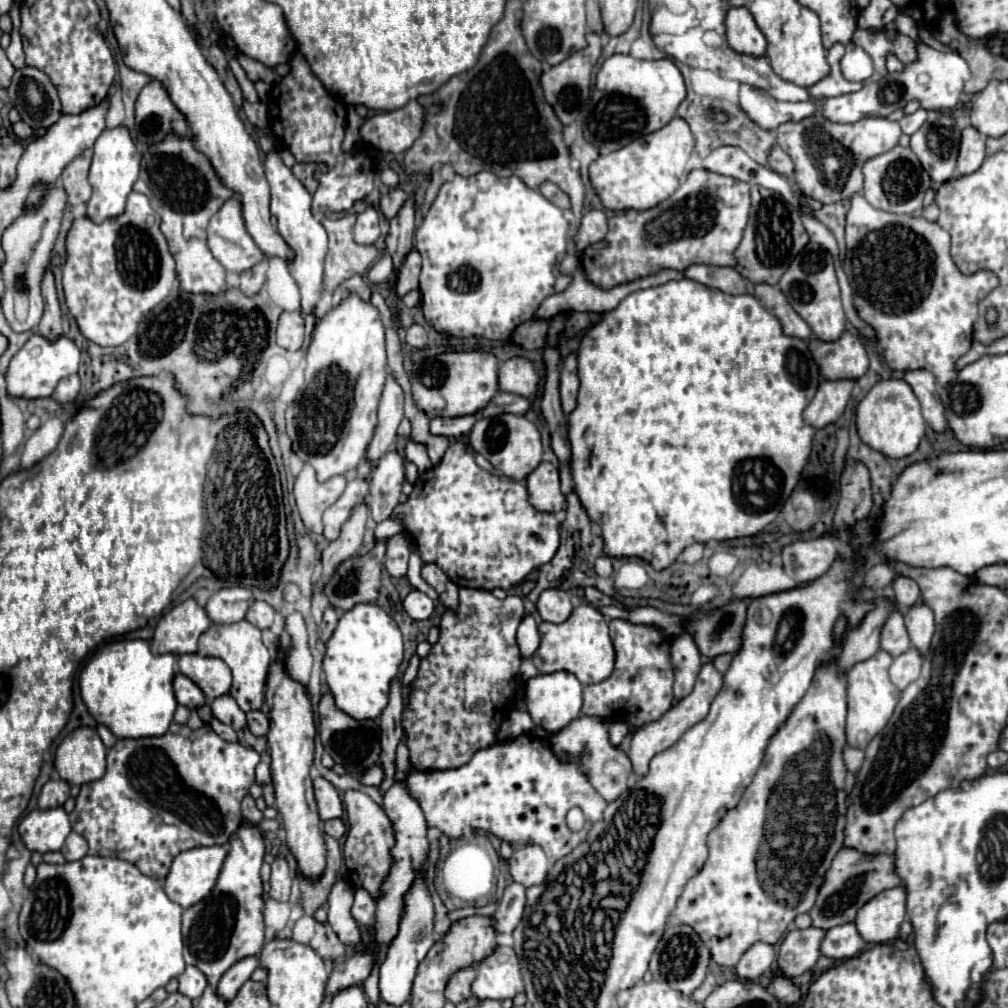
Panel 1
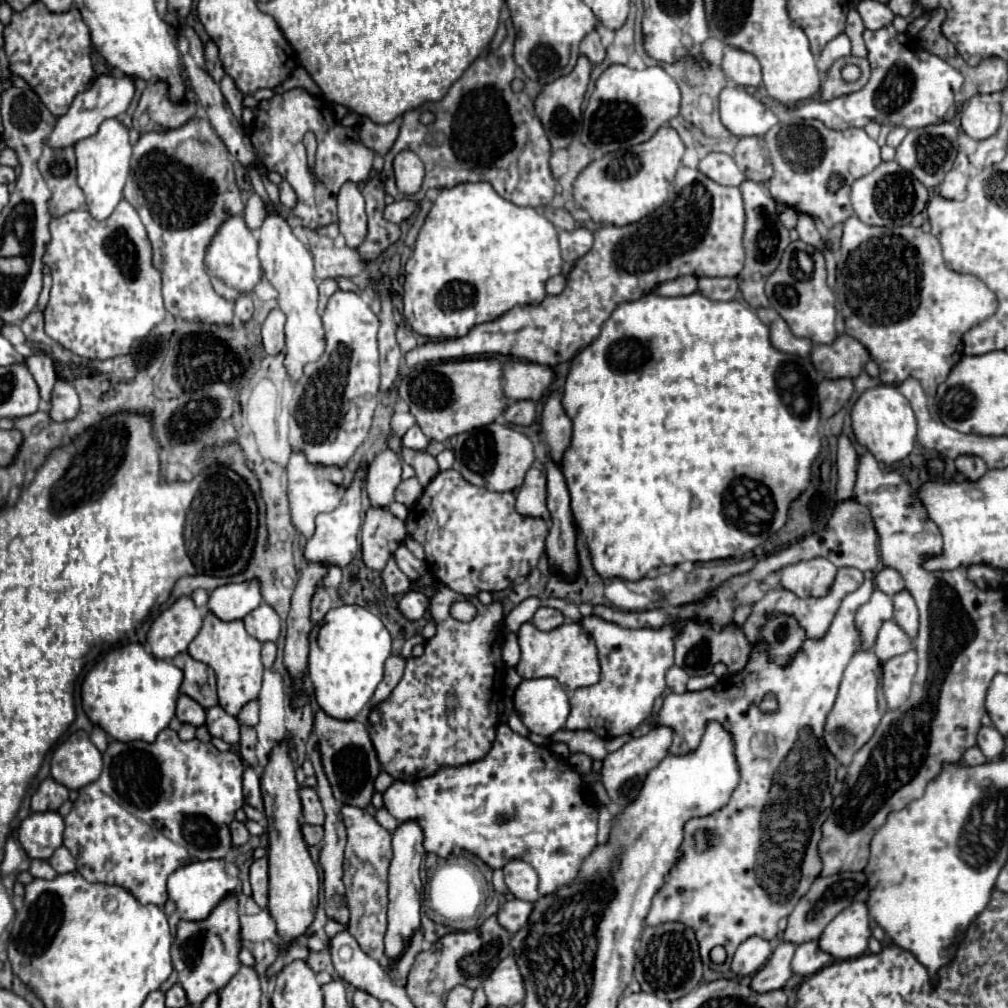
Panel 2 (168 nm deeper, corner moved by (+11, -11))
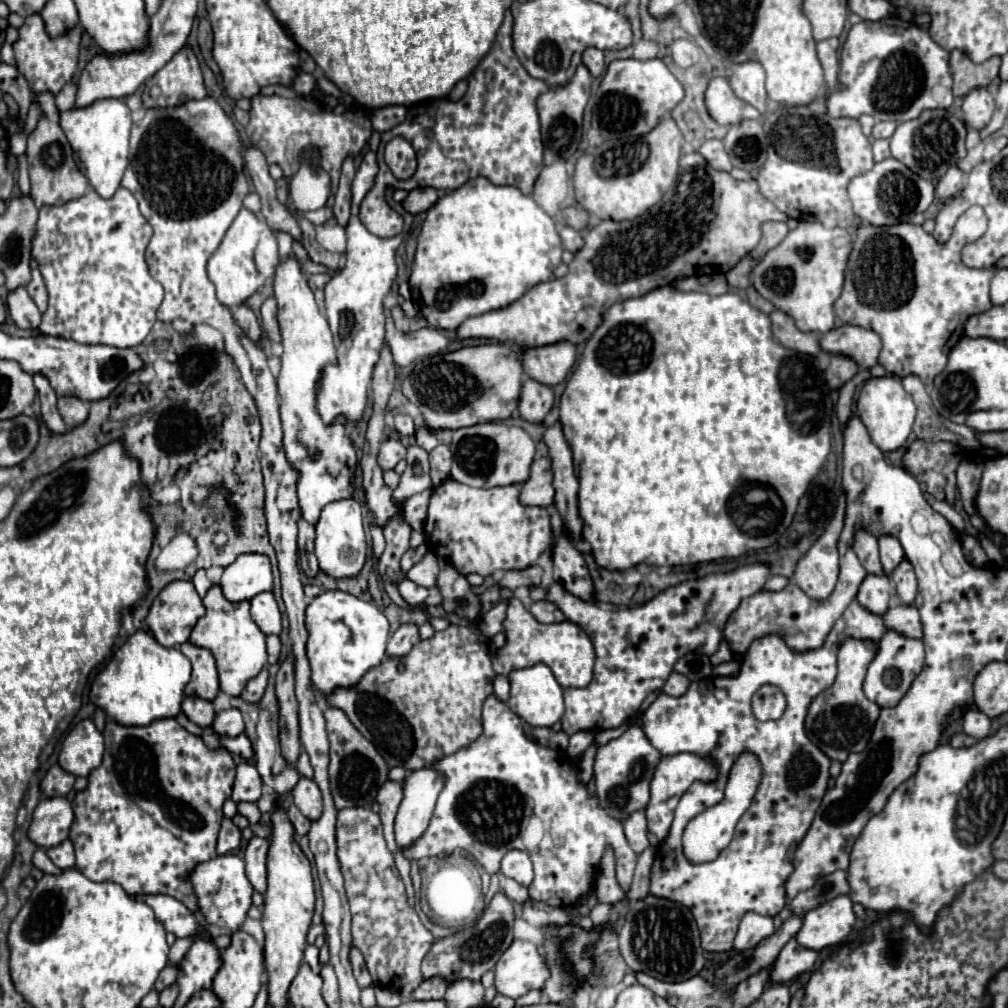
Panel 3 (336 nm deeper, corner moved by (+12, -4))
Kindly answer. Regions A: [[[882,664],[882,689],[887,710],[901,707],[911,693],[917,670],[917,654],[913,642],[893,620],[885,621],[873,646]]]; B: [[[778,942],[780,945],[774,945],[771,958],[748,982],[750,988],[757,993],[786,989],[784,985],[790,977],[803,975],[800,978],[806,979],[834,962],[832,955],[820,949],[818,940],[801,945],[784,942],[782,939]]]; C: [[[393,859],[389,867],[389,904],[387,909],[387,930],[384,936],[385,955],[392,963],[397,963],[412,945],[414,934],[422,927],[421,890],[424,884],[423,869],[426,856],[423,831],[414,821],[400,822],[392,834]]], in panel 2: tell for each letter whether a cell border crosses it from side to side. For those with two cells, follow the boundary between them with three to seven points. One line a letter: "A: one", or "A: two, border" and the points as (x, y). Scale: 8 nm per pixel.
A: two, border (913, 648), (892, 656), (882, 664)
B: two, border (798, 945), (791, 959), (791, 970), (795, 975)
C: one

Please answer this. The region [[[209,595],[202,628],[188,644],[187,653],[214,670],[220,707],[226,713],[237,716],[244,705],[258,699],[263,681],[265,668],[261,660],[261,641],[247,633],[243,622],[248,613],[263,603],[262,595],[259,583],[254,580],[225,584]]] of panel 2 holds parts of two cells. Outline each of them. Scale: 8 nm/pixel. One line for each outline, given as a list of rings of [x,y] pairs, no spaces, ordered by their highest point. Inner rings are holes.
[[[254,580],[225,584],[209,595],[207,612],[225,622],[243,620],[263,603],[259,583]]]
[[[212,612],[204,613],[199,635],[188,644],[187,653],[214,670],[220,707],[232,716],[237,716],[244,705],[258,699],[265,671],[261,647],[261,641],[247,633],[243,620],[220,621]]]

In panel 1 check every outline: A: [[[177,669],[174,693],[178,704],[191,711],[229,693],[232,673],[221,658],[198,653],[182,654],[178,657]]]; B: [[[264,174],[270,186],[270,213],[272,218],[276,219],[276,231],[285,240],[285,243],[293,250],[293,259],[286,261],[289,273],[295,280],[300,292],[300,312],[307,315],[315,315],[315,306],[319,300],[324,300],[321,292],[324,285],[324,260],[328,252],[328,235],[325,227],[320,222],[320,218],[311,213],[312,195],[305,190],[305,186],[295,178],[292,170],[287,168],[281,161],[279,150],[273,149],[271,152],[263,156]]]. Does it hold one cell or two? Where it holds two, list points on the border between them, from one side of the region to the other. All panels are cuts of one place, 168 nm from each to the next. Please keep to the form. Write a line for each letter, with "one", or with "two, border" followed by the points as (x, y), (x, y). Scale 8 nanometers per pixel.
A: two, border (179, 672), (186, 675), (201, 690), (206, 702)
B: one

